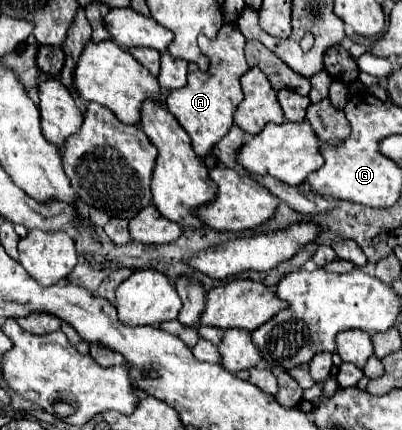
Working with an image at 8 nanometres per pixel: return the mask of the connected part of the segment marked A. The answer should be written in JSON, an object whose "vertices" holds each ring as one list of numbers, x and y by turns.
{"vertices":[[234,23,222,25,218,37,206,39,200,35,198,45,204,55,212,55,212,67,202,73,194,63,188,65,188,83,182,89,170,91,166,97,166,107,184,127,184,131,192,139,192,149,198,157,206,157,214,143,218,143,232,127,232,113,236,111,238,103,242,101,244,93,240,89,240,75,248,71,248,63,244,57,246,39,234,27]]}

